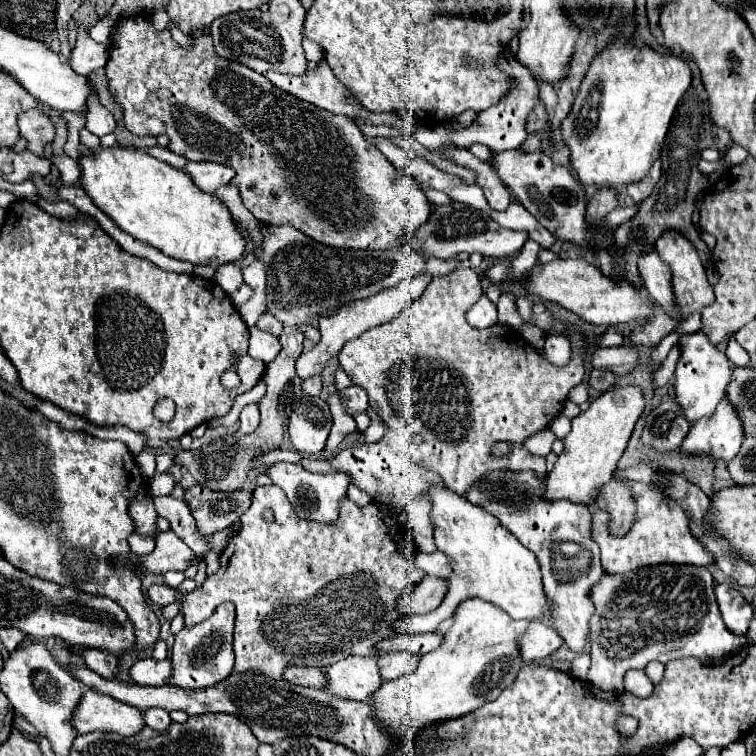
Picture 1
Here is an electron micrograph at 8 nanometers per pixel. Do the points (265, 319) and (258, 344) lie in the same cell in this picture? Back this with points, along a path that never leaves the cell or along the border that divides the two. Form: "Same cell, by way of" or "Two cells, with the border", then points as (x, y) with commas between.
Two cells, with the border (255, 326), (257, 329), (260, 329), (261, 331), (266, 331), (271, 335), (278, 336)

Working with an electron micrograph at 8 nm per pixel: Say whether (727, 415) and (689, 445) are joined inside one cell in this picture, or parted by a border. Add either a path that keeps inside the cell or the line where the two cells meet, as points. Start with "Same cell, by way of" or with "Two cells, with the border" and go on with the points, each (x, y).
Same cell, by way of (709, 430)

